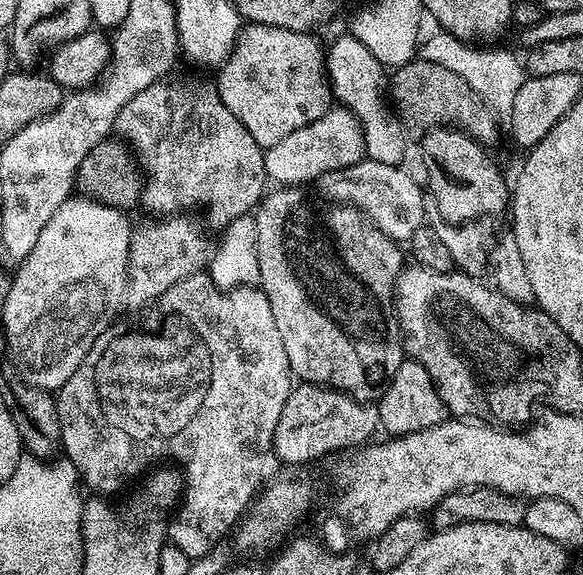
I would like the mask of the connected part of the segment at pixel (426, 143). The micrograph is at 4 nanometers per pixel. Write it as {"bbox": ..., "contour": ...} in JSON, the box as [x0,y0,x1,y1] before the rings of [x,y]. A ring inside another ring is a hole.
{"bbox":[421,126,509,222],"contour":[[[438,126],[428,130],[421,139],[423,166],[427,169],[427,182],[431,185],[430,197],[437,200],[437,208],[447,222],[474,222],[490,219],[490,214],[499,214],[509,206],[509,182],[503,179],[499,166],[486,154],[484,147],[475,139],[454,126]]]}

